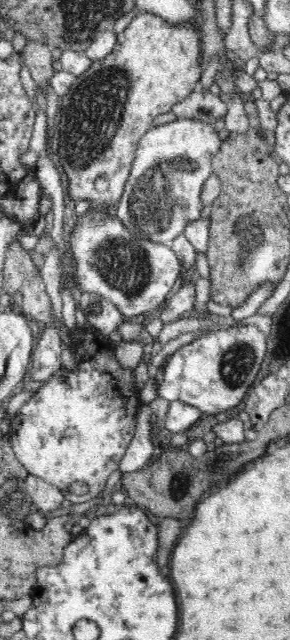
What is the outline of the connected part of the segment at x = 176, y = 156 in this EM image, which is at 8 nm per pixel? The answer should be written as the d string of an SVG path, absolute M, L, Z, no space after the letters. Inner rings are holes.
M177 118L150 128L139 140L121 201L117 203L120 221L166 246L179 237L187 221L201 219L201 187L212 174L209 161L219 151L221 142L214 125L201 118Z

